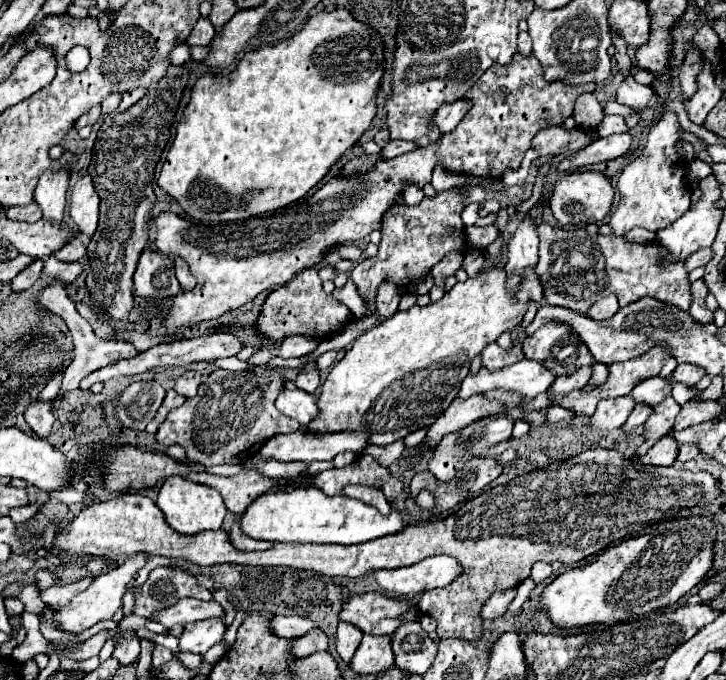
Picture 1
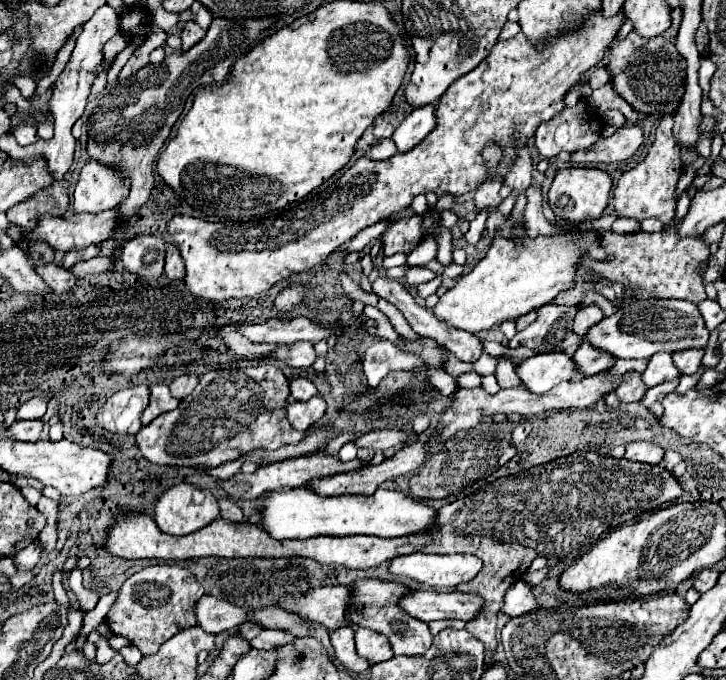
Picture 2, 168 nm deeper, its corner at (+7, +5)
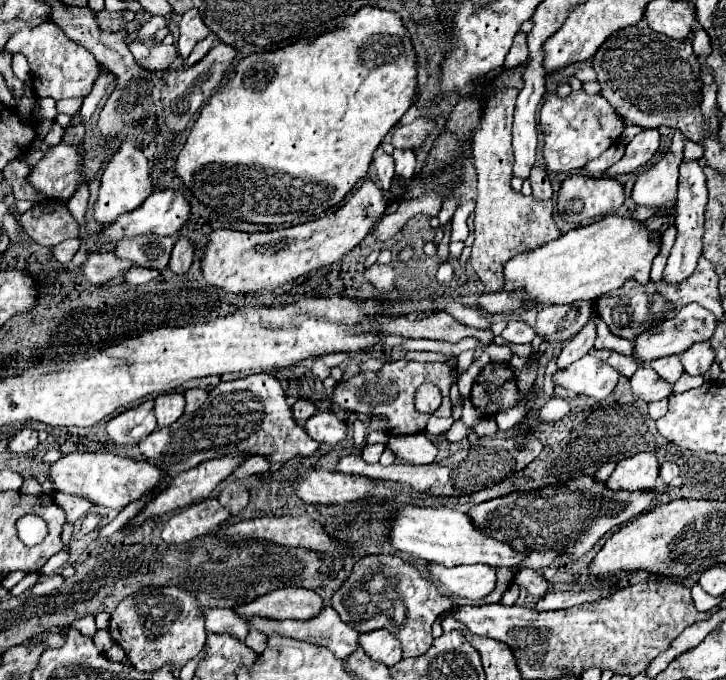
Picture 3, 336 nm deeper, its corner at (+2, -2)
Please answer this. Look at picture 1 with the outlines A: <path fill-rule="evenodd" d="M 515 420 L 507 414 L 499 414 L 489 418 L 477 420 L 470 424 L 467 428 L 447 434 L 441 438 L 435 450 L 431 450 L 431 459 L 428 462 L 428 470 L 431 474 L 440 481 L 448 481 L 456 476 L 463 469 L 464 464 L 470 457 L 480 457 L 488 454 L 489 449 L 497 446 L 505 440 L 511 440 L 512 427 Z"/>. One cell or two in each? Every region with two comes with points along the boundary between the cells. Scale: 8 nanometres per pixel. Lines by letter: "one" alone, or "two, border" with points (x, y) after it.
A: one

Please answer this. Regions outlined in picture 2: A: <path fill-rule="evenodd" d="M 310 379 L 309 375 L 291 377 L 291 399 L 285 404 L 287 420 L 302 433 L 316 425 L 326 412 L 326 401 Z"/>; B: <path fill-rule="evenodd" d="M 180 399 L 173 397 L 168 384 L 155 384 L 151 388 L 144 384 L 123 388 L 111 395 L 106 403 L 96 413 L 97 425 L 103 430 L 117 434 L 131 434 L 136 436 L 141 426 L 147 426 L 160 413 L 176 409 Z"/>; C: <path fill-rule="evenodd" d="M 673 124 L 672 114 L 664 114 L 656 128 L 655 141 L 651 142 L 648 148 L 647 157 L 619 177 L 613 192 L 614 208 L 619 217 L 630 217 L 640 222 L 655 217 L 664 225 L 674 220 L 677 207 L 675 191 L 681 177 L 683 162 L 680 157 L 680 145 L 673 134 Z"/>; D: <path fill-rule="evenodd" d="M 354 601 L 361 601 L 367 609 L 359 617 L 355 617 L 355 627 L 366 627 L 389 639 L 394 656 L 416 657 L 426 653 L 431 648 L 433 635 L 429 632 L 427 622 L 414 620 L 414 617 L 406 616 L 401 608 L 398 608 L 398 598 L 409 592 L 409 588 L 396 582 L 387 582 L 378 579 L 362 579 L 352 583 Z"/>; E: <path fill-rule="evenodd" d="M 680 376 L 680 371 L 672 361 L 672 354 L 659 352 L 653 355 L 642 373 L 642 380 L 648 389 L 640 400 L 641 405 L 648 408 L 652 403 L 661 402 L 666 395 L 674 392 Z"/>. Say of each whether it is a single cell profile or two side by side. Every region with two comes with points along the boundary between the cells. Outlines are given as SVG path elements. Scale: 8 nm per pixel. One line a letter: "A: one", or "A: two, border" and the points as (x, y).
A: two, border (320, 394), (305, 400), (291, 399)
B: two, border (150, 388), (148, 405), (140, 416), (142, 425)
C: one
D: one
E: two, border (677, 380), (665, 381), (648, 388)

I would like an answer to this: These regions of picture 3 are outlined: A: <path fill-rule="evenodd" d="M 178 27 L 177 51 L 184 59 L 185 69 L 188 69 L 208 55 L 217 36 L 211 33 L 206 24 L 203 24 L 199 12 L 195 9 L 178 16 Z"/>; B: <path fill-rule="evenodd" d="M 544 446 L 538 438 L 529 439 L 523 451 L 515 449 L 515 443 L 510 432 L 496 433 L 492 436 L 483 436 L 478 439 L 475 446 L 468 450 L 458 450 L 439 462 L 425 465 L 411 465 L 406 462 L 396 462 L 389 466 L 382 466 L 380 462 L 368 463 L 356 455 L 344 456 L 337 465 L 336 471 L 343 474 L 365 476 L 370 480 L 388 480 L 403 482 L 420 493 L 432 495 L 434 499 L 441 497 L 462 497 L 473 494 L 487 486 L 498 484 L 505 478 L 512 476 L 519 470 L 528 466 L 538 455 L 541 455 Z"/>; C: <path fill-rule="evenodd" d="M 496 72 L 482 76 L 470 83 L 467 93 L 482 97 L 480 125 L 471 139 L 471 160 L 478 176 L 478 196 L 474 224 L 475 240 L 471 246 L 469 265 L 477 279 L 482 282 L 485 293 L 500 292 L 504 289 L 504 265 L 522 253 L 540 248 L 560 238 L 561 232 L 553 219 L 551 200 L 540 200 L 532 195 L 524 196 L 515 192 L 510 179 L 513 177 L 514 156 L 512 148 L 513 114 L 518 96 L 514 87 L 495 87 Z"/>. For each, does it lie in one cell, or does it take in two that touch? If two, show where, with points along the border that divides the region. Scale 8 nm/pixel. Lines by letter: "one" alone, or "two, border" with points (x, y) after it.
A: two, border (211, 33), (198, 41), (185, 59)
B: one
C: one

